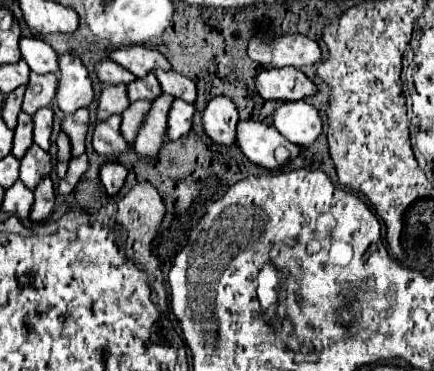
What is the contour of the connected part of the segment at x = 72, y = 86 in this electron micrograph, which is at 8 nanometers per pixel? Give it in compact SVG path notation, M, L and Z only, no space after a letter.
M70 53L58 55L58 91L56 103L64 113L72 113L80 107L88 107L94 99L92 83L86 67Z

